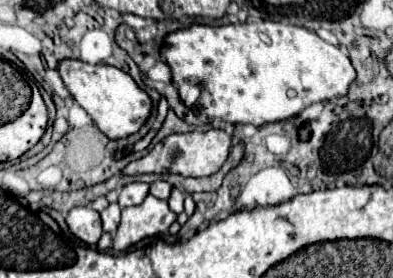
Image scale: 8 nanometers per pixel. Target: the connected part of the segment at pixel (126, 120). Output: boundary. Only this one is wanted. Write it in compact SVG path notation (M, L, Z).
M63 60L59 66L59 74L73 94L73 98L89 112L93 122L99 126L103 134L113 140L127 138L141 130L153 110L151 96L137 86L137 82L123 70L107 64L91 66L81 60Z

